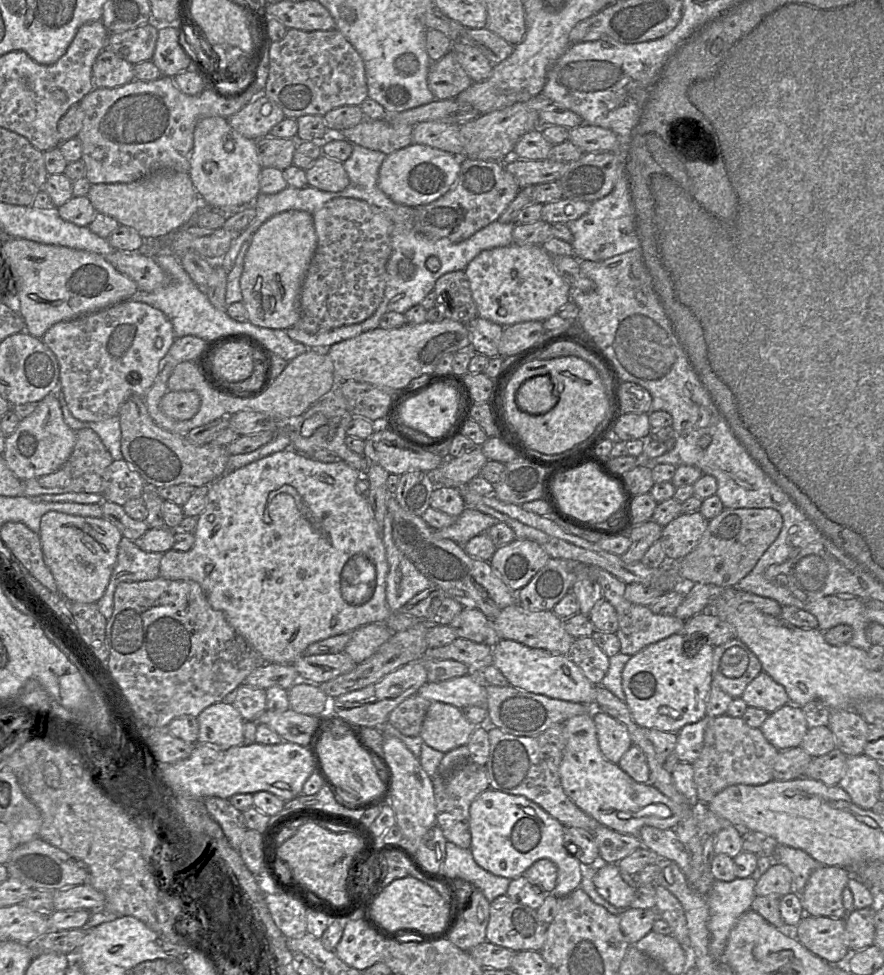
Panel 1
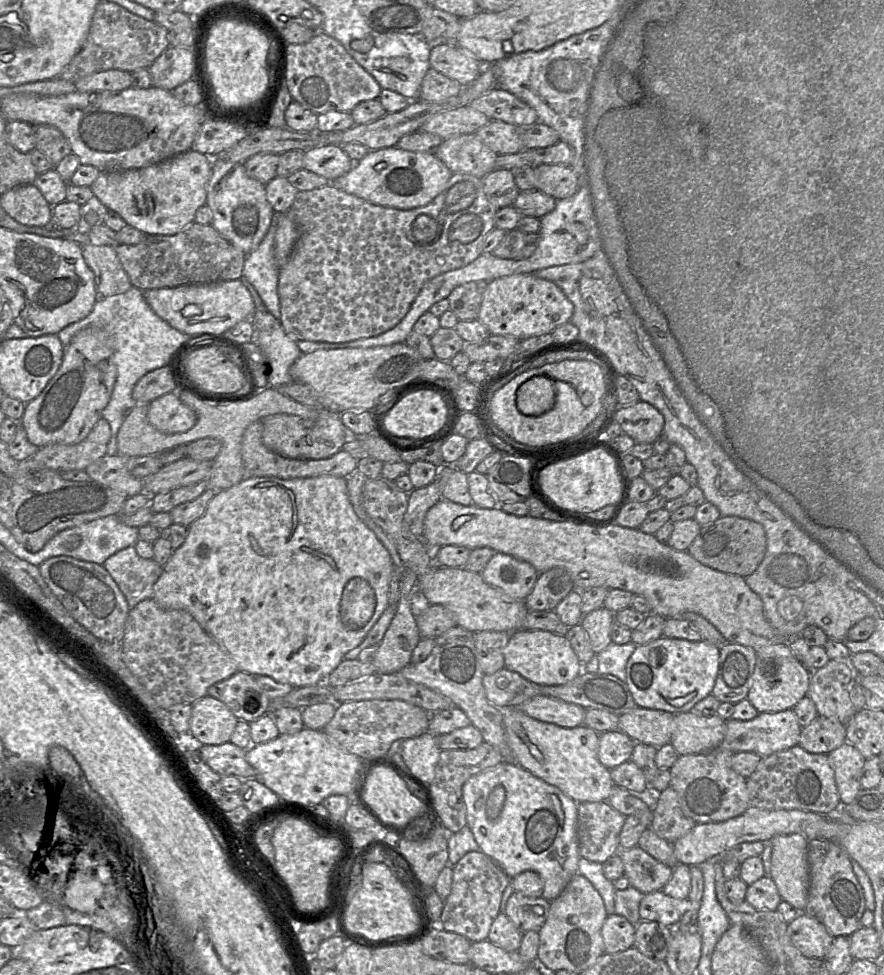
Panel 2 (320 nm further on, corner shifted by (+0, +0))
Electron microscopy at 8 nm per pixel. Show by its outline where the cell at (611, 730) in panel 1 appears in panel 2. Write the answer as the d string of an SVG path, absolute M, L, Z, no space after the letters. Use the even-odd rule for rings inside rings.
M619 730L600 733L599 760L608 769L613 769L631 760L635 744L634 740Z

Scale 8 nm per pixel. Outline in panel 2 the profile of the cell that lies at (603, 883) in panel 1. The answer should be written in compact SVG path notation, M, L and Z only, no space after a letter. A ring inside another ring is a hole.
M663 891L644 894L639 905L641 920L655 921L670 929L675 929L678 926L682 910L683 904Z

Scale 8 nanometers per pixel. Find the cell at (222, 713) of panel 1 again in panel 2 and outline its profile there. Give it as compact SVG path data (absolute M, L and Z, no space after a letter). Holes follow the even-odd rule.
M205 695L192 704L189 733L202 745L230 741L238 719L220 700Z

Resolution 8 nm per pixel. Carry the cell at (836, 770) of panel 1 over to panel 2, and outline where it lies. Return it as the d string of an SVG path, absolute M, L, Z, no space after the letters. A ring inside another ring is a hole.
M800 745L763 758L746 779L752 808L802 810L832 815L843 806L828 754L810 753Z

